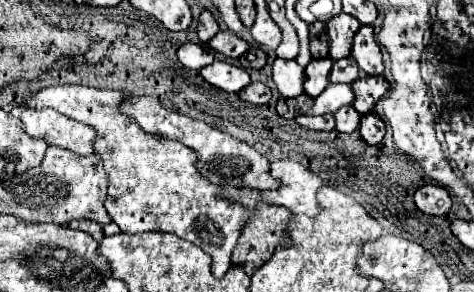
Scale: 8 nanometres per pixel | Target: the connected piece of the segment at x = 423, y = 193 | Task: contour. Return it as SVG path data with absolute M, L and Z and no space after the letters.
M424 185L414 193L416 207L428 215L448 215L452 207L450 193L440 185Z

